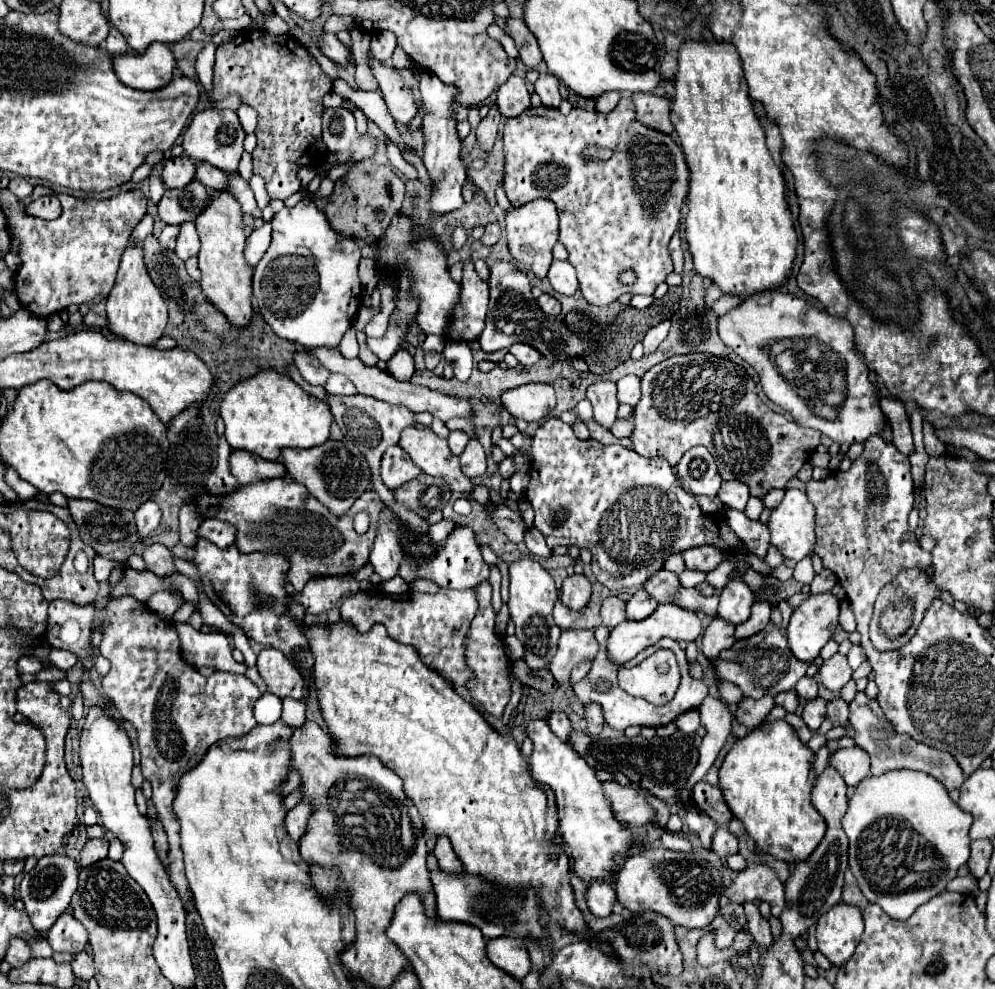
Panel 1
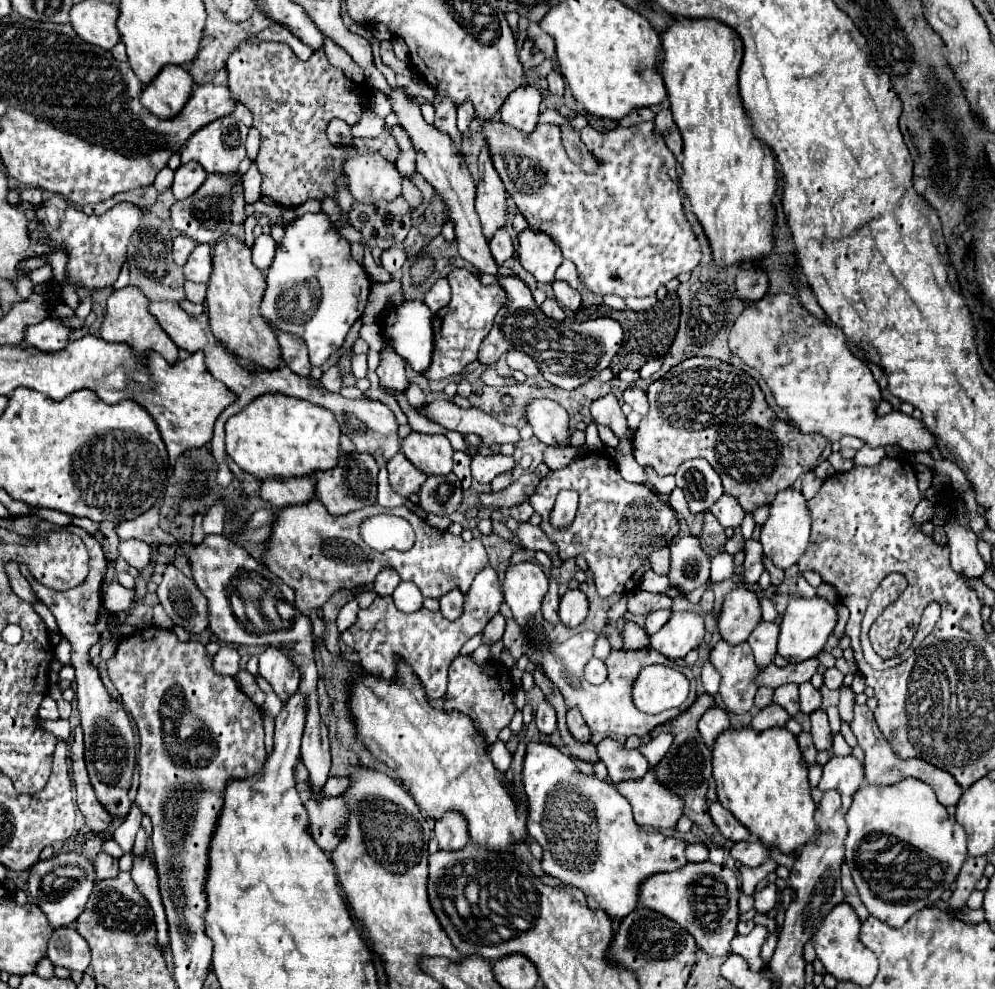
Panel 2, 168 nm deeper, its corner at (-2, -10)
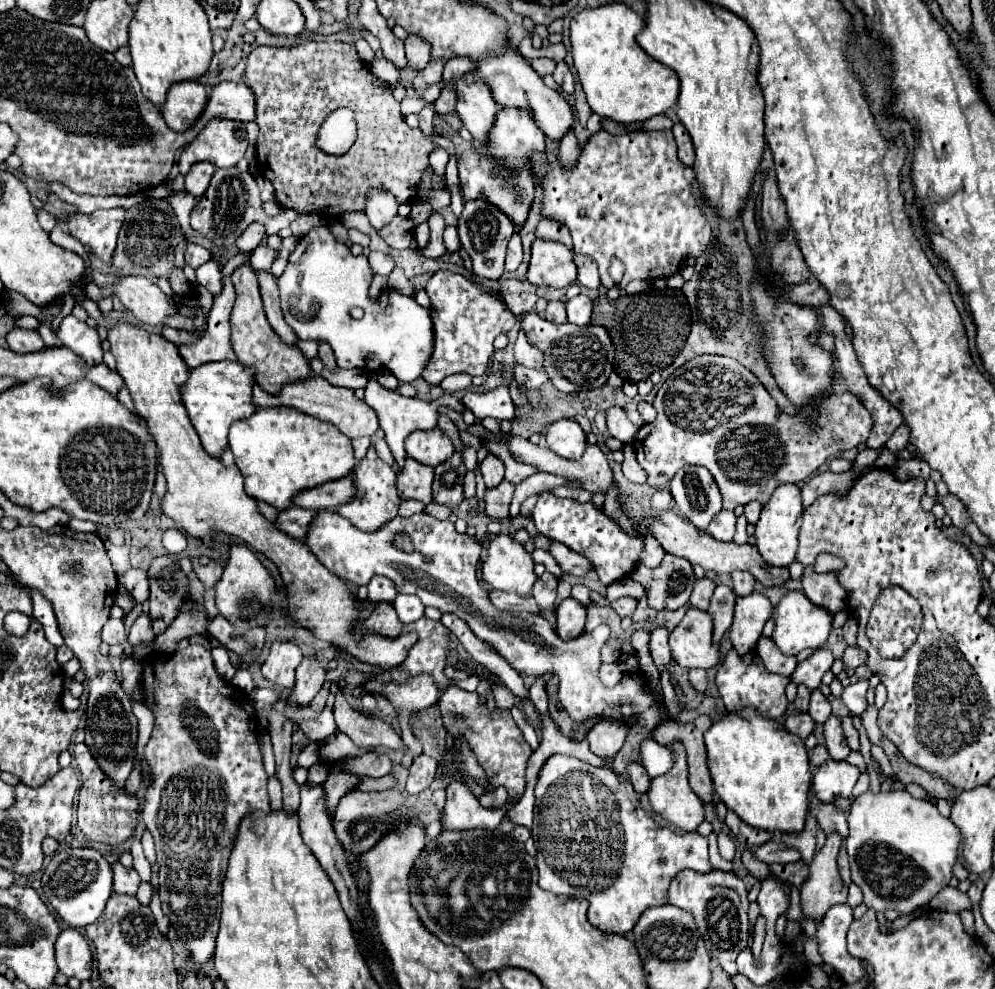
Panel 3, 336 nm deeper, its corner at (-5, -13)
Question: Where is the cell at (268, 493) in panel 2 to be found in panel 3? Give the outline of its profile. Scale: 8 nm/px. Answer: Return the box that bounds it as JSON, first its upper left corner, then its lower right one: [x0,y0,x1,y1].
[293,476,353,510]

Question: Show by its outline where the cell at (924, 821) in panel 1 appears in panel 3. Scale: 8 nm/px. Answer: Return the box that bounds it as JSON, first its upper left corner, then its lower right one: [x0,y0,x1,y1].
[845,790,961,916]

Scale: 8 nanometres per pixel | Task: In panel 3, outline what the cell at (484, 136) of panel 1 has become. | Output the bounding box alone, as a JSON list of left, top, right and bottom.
[459,196,515,280]

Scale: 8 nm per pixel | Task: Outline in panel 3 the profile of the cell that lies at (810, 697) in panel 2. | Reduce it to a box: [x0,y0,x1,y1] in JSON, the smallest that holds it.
[809,690,831,724]

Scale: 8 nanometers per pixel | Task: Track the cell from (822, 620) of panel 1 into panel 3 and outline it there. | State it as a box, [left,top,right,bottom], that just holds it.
[773,592,833,656]

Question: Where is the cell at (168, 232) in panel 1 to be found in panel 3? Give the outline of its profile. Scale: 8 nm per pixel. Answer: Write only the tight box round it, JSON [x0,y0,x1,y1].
[185,242,211,268]

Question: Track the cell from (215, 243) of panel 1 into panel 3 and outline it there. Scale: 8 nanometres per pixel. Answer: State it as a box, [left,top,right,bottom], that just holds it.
[229,264,311,394]

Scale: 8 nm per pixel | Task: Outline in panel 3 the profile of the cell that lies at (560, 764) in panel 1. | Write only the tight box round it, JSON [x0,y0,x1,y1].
[531,756,713,934]

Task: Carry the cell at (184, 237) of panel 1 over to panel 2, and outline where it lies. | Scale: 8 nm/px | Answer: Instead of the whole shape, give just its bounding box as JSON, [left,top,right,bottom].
[184,245,212,283]

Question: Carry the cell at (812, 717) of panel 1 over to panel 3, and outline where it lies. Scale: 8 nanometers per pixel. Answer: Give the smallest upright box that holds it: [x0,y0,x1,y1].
[823,716,851,760]

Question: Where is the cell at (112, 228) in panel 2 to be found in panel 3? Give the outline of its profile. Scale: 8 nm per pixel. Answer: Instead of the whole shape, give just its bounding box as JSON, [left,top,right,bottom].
[69,208,125,264]

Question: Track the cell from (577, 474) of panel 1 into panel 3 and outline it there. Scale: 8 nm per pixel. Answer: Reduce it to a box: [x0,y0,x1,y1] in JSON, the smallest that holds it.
[531,492,645,586]

